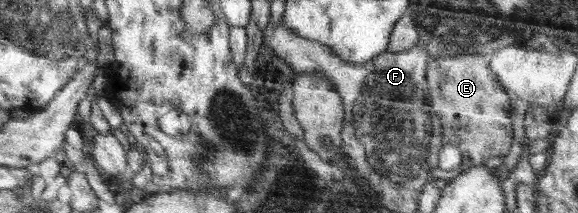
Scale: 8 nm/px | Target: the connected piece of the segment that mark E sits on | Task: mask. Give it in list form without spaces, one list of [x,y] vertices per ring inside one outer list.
[[[487,53],[439,56],[427,64],[428,90],[432,92],[434,112],[444,127],[444,142],[461,150],[461,164],[468,168],[491,157],[505,157],[513,141],[509,94],[489,67],[490,58]]]

